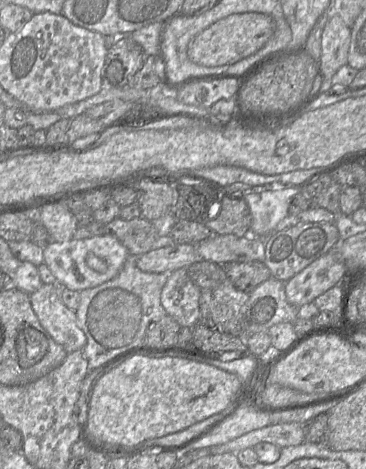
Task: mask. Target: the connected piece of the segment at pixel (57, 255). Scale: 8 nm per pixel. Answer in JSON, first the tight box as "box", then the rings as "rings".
{"box":[43,234,129,291],"rings":[[[103,234],[67,242],[51,241],[43,248],[44,264],[51,270],[60,287],[82,291],[113,279],[122,269],[129,253],[113,236]]]}

